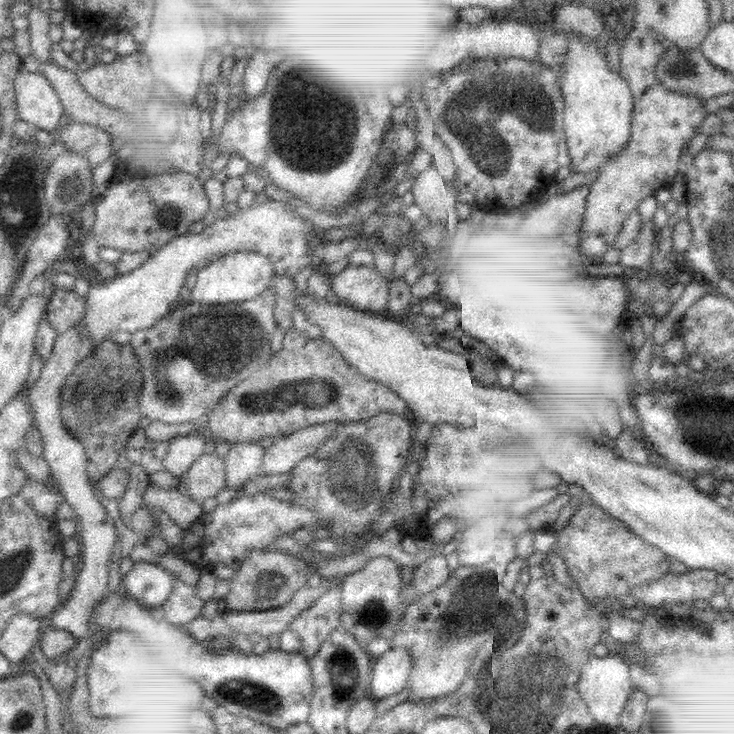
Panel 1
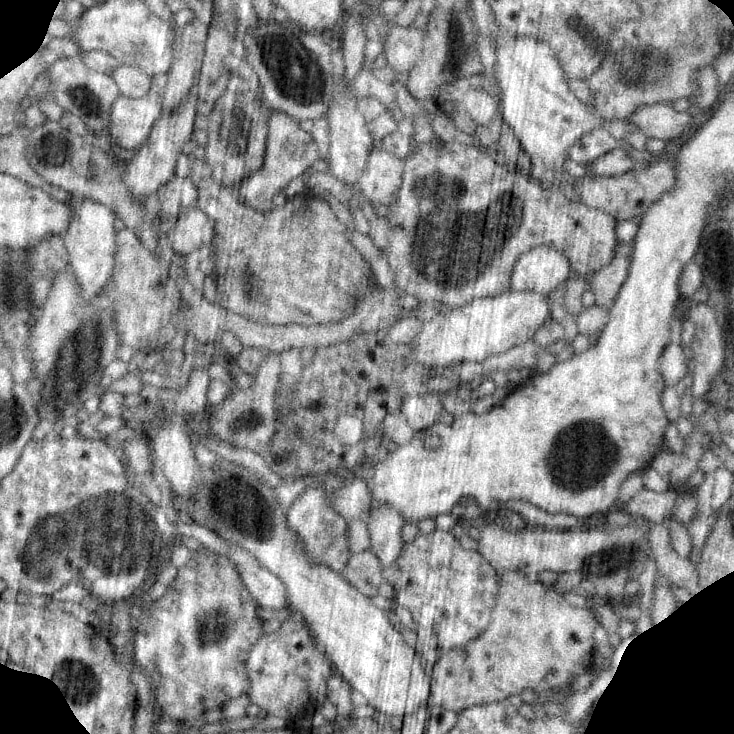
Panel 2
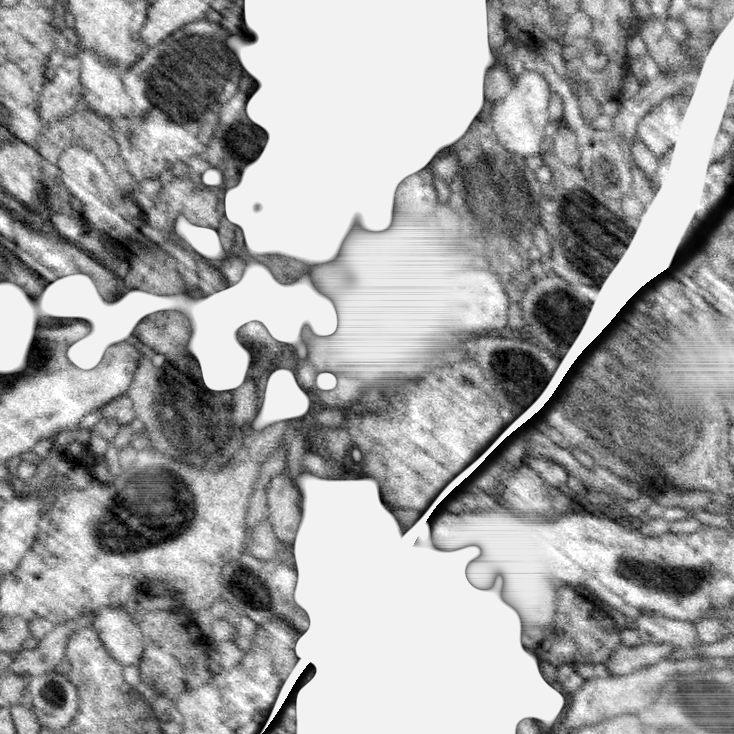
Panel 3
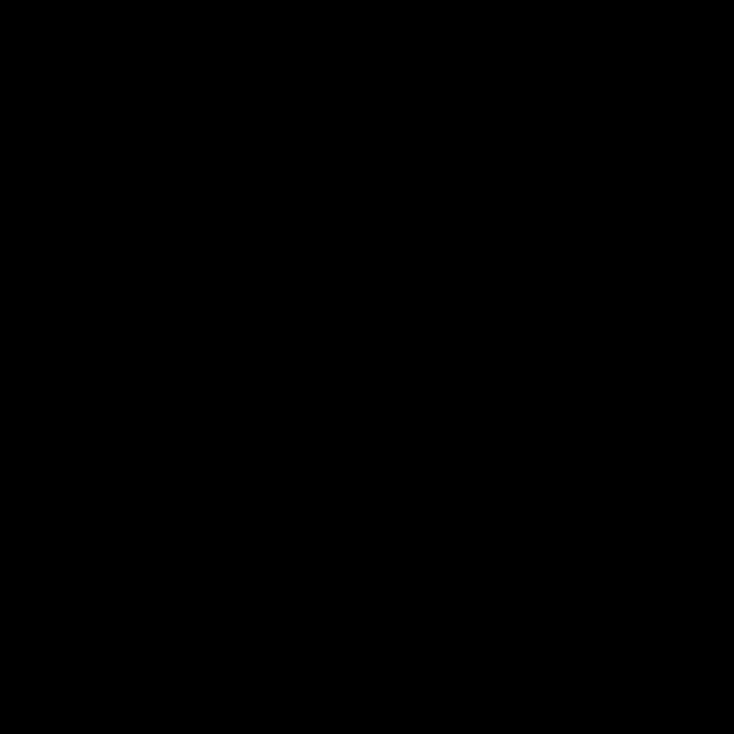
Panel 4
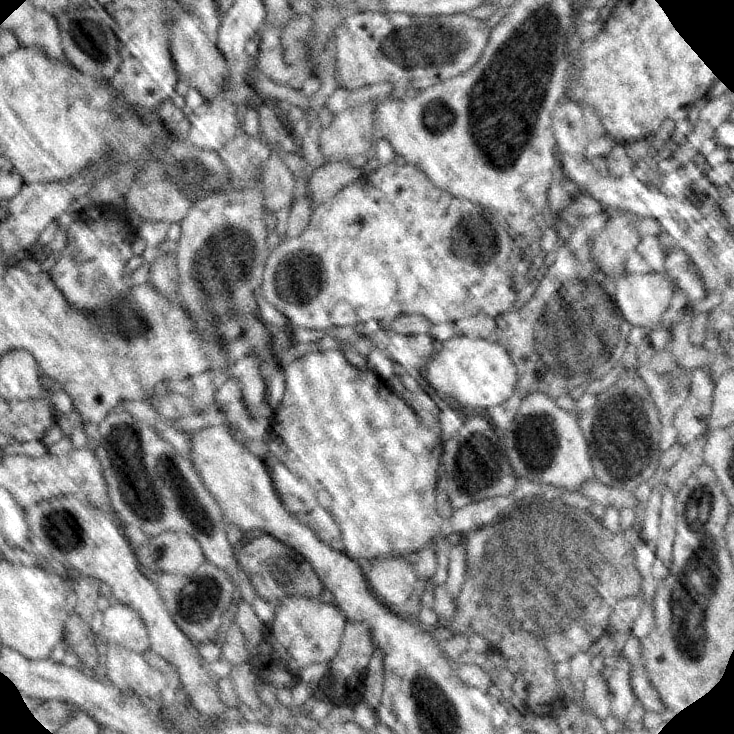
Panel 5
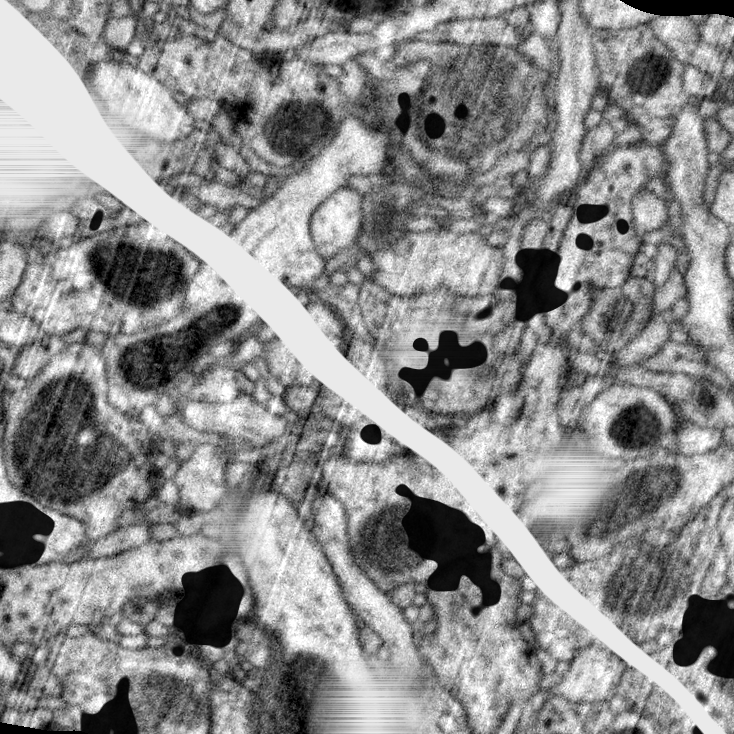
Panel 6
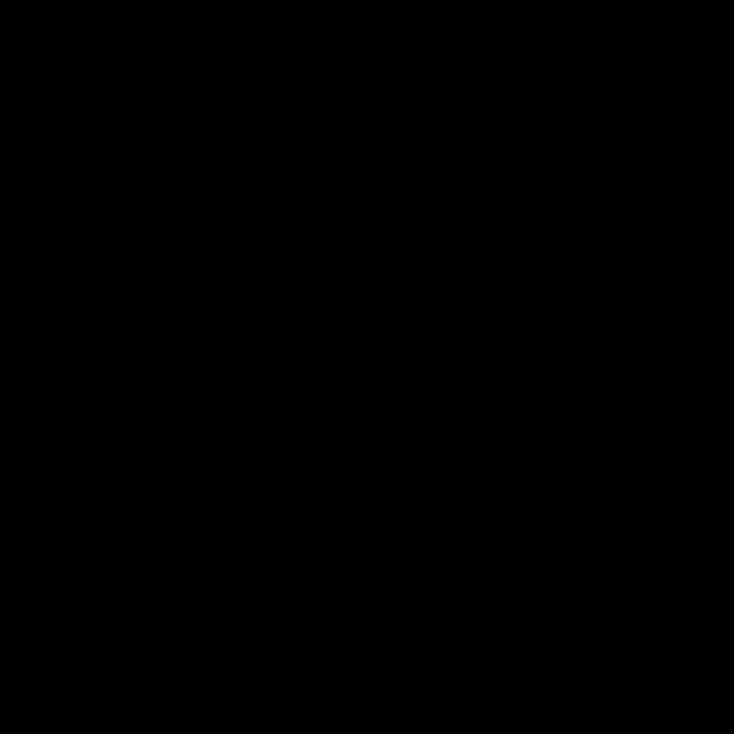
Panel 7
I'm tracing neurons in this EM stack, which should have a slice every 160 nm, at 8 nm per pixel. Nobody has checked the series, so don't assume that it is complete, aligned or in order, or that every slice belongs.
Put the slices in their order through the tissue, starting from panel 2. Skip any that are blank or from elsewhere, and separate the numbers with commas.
2, 1, 6, 3, 5

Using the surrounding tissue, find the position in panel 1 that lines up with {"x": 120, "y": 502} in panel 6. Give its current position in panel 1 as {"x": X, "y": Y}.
{"x": 547, "y": 174}

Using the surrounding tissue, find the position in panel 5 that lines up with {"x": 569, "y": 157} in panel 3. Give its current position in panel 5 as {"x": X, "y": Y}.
{"x": 659, "y": 353}

